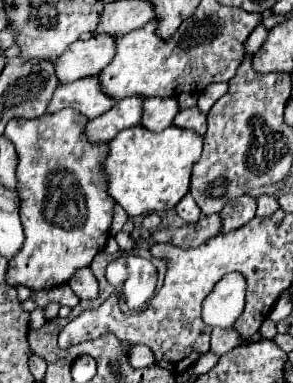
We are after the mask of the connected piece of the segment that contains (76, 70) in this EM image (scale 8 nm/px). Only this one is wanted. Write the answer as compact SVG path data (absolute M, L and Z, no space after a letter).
M93 36L89 40L73 42L55 62L59 84L69 84L87 76L97 76L115 54L115 38Z

